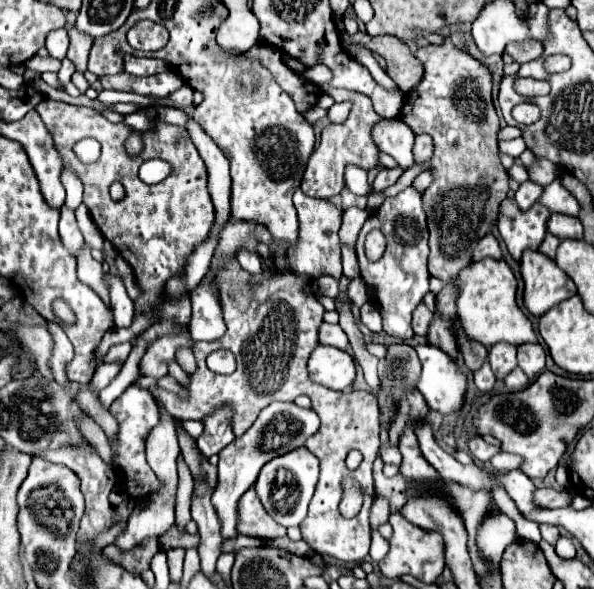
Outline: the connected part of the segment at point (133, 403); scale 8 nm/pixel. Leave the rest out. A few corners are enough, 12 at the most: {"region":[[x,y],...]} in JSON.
{"region":[[140,384],[112,402],[120,424],[116,464],[134,498],[158,492],[144,438],[158,406]]}

